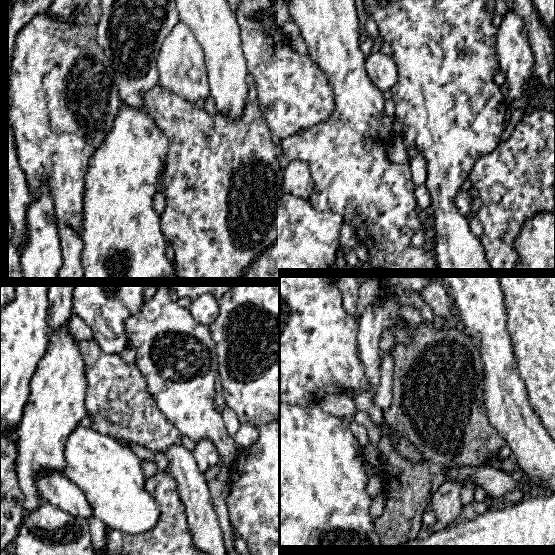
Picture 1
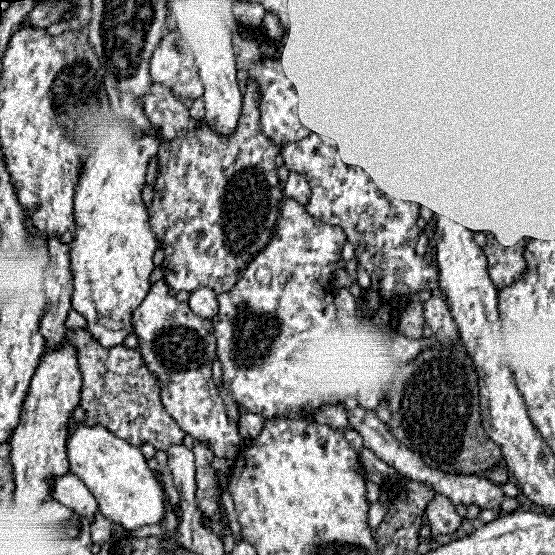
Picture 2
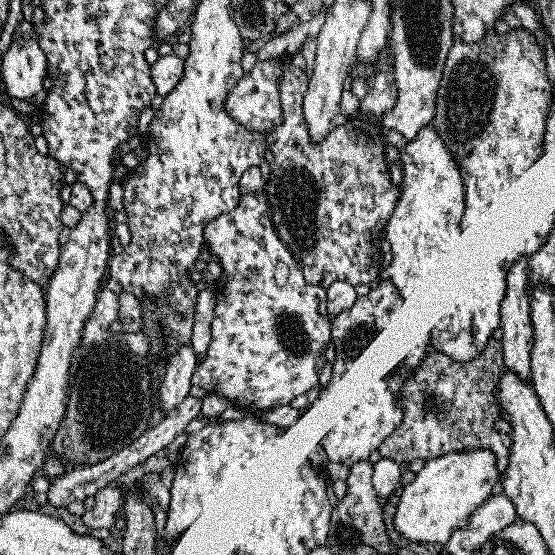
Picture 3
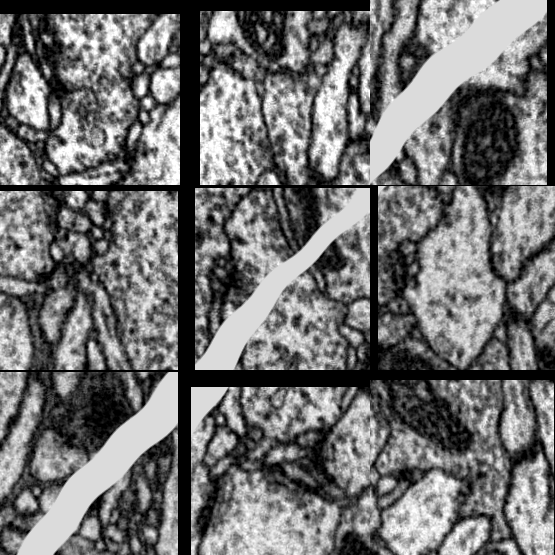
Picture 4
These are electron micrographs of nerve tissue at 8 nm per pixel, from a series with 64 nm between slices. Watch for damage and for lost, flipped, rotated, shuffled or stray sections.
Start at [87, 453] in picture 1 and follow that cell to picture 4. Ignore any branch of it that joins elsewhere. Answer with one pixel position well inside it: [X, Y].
[417, 525]

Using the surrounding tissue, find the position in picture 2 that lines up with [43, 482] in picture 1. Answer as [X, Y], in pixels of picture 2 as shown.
[43, 473]

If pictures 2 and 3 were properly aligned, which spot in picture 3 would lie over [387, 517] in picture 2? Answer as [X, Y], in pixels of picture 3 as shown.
[153, 505]

